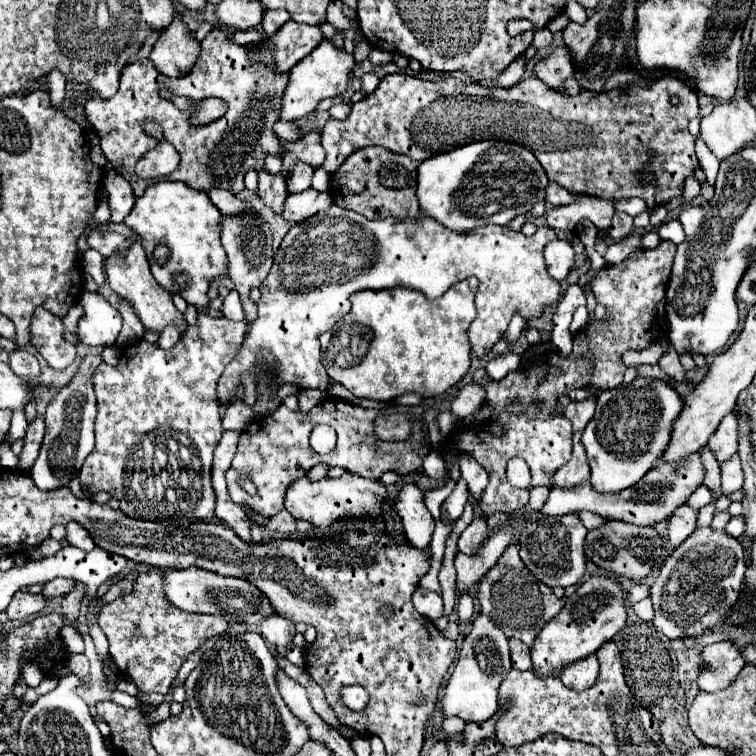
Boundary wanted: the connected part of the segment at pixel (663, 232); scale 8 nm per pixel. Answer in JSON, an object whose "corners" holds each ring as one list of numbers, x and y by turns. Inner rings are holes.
{"corners":[[669,220,669,222,661,224,657,232,659,232,659,236,661,236,663,240,671,240,671,242,677,244,677,246,685,240,685,232,683,232,679,220]]}

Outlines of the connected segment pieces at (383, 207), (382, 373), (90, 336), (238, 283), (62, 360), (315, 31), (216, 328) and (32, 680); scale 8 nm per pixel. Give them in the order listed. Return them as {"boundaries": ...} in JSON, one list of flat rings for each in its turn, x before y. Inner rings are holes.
{"boundaries":[[[371,146,353,152,331,176,329,196,333,202,345,210,353,210,363,214,369,220,381,220,387,216,393,218,417,218,419,204,417,204,417,162,403,154,393,154,385,148]],[[469,278,465,282,453,284,441,298,429,300,417,290,391,288,391,290,361,290,351,296,351,312,339,320,329,332,319,336,323,366,335,382,343,384,355,396,371,400,391,400,407,392,419,392,425,398,443,394,447,388,455,386,471,366,471,344,467,338,469,324,477,316,475,308,477,280]],[[85,292,85,314,77,324,77,338,87,346,113,344,121,330,121,314,95,292]],[[257,214,225,216,221,222,221,240,223,240,223,248,229,258,229,278,233,280,235,290,241,296,245,320,249,320,249,324,251,324,257,318,257,304,249,298,249,292,265,280,265,276,269,274,269,268,273,264,273,250,271,250,273,230,265,222,265,218,259,218]],[[37,308,31,320,31,344,51,368,65,368,75,360,75,346,63,338,63,322,45,308]],[[289,20,283,24,279,32,275,32,269,42,253,46,251,50,273,50,279,72,289,72,299,60,303,60,309,52,313,52,323,40,323,32,319,26,307,26]],[[199,314,199,320,195,326,189,326,185,336,171,348,171,350,161,350,157,344,149,344,145,340,135,342,125,350,125,356,119,358,119,364,110,366,105,362,95,370,92,381,97,400,97,420,95,420,95,450,87,456,81,472,79,472,79,482,83,488,87,488,91,494,95,492,107,492,109,496,119,500,121,512,131,518,139,520,153,520,161,522,167,526,179,526,183,520,209,520,215,516,215,492,211,486,211,464,213,464,213,450,221,440,223,426,221,426,221,416,219,416,219,404,217,404,217,380,221,378,221,372,225,366,237,356,241,344,243,344,248,322,233,322,227,318,213,318,209,314]],[[27,663,22,669,22,676,29,687,36,687,44,678,44,673,37,663]]]}

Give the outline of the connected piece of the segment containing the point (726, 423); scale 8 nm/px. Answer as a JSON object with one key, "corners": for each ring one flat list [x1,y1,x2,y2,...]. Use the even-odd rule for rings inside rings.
{"corners":[[733,414,721,420,717,432,709,438,709,448,715,452,719,462,725,462,737,454,737,418]]}

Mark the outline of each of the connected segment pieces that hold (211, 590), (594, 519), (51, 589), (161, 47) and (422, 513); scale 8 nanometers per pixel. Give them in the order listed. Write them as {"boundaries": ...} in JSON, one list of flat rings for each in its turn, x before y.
{"boundaries":[[[185,568,185,570,165,570,165,596,171,604,187,612,199,614,215,614,225,618,229,624,259,624,265,616,275,614,267,596,249,580,221,576,201,568]],[[579,512,579,516,581,516,581,522,583,522,589,530,599,528,601,524,605,524,605,522,607,522,607,518,597,516,597,514,591,514,591,512]],[[57,578,57,580,51,580,49,584,45,584,45,588,43,588,43,596,47,596,49,600,51,598,57,598,57,596,65,596,65,594,69,594,69,590,73,590,75,588,75,580,61,580,61,578]],[[177,16,155,42,151,60,155,62,155,68,169,78,185,76,191,70,191,64,197,62,199,46,201,44,189,32,181,16]],[[401,484,401,492,395,498,395,508,401,516,405,536,415,546,429,554,431,558,431,536,435,532,435,520,423,502,423,492,415,484]]]}

